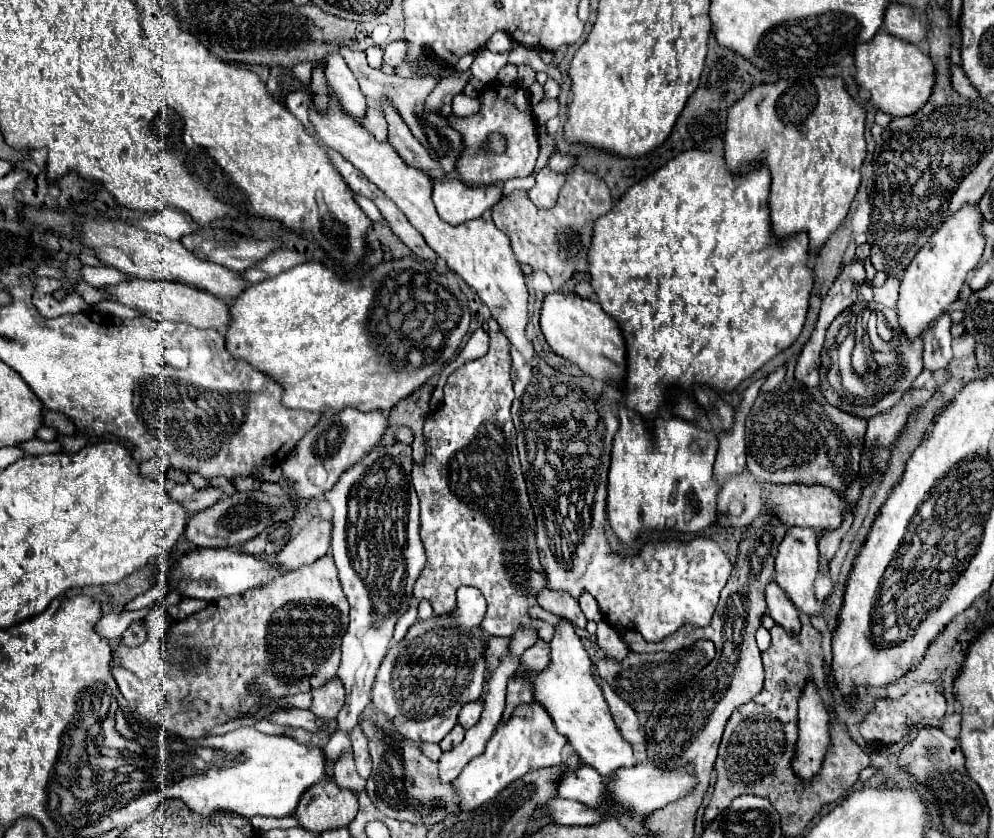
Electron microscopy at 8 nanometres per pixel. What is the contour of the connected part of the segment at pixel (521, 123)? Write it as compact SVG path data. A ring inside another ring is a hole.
M490 84L490 88L486 88L480 96L480 104L482 108L478 114L450 120L450 124L464 138L464 152L456 166L458 178L462 178L466 184L494 184L506 182L516 176L528 176L538 160L538 132L536 132L538 126L534 116L530 114L532 106L528 102L526 90L518 84L514 86ZM492 132L500 132L506 136L508 150L504 154L490 154L482 150Z

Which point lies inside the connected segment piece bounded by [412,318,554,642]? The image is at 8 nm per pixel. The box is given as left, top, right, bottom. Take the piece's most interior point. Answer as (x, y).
(477, 529)

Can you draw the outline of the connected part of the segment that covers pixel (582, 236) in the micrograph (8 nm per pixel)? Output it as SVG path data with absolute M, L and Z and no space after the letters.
M574 166L566 172L566 184L560 190L560 196L558 196L558 202L556 202L554 208L538 210L532 204L532 200L528 198L526 190L514 190L514 192L502 196L502 200L492 206L492 218L494 218L494 224L504 234L510 236L512 250L514 250L518 262L530 266L532 270L546 272L556 282L556 288L562 288L564 282L570 280L574 272L588 272L588 250L592 246L594 222L602 214L606 214L610 208L612 208L612 194L610 194L606 182L602 178L598 178L594 172L588 172L580 166Z

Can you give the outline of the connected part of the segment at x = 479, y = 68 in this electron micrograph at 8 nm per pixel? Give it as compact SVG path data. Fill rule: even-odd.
M512 42L510 50L508 50L508 52L504 52L504 54L490 52L488 48L486 48L484 52L480 52L480 54L476 56L476 60L472 62L472 68L470 68L470 70L472 70L472 76L474 76L476 80L484 82L484 84L494 82L494 80L496 80L498 70L500 70L502 66L506 66L506 64L508 64L508 54L510 54L516 46L520 46L520 44Z

